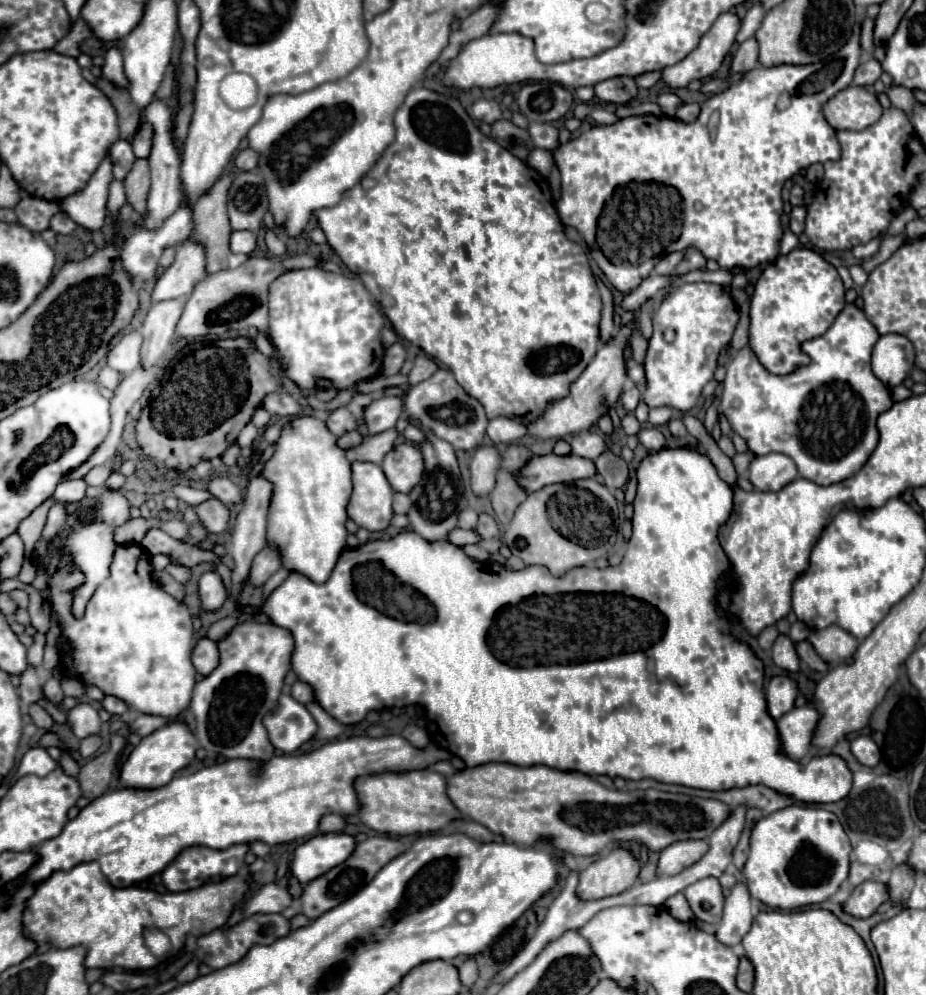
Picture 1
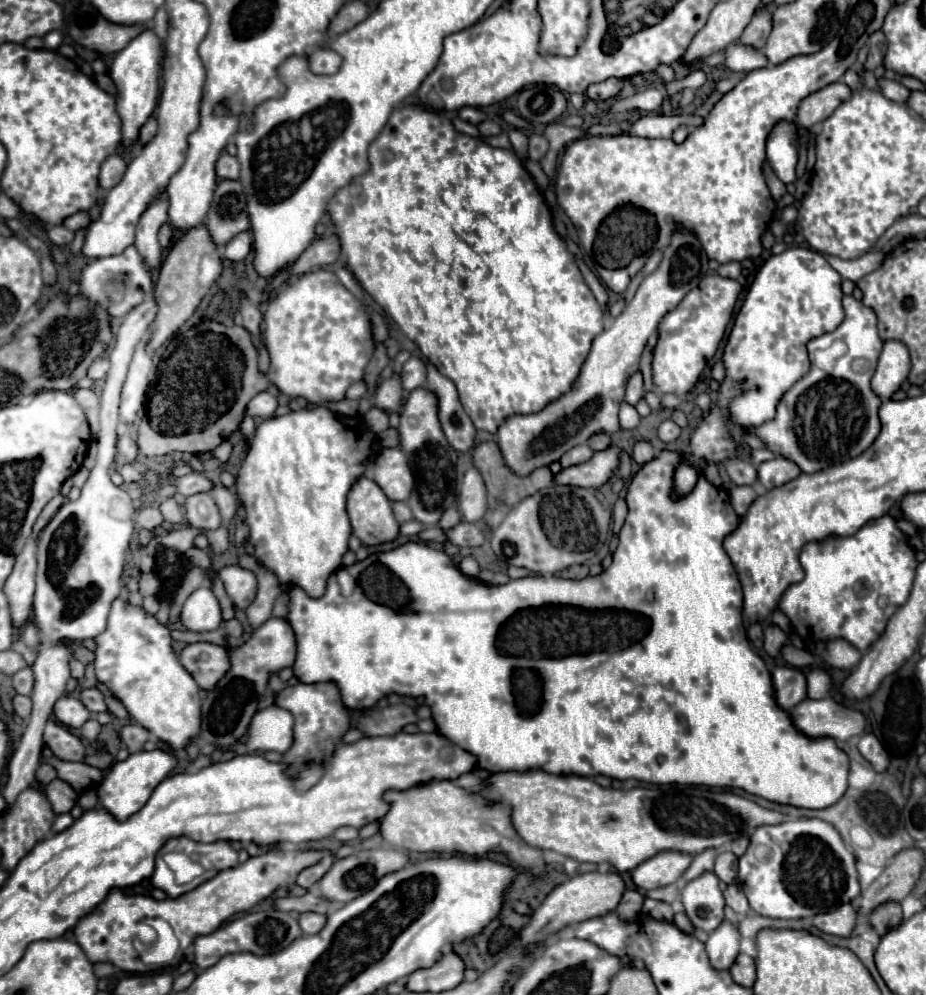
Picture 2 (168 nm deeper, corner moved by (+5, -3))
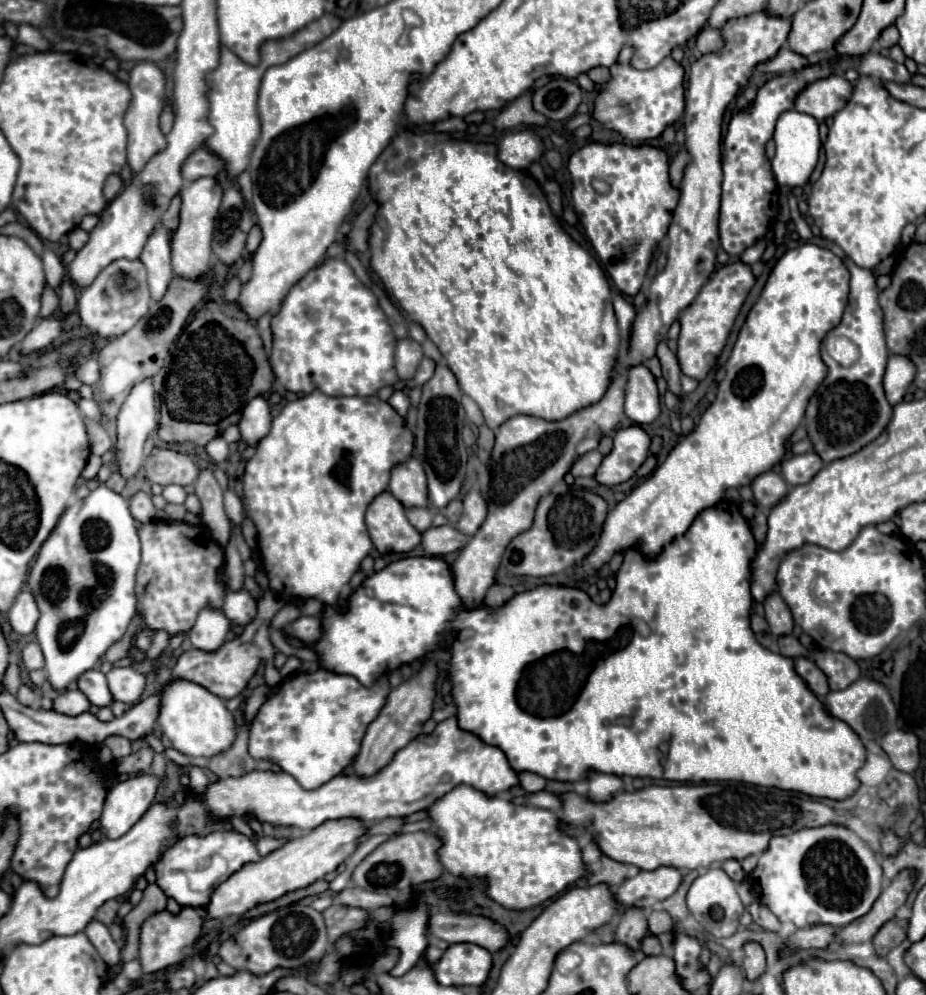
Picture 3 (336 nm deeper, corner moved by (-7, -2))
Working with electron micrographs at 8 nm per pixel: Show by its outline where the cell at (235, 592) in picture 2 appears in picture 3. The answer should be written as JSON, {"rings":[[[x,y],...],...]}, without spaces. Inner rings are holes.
{"rings":[[[228,590],[228,596],[224,600],[224,614],[232,624],[246,626],[256,618],[256,602],[246,590],[242,592]]]}

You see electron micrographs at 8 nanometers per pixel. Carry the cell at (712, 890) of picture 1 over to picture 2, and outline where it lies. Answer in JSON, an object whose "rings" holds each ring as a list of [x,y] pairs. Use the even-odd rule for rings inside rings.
{"rings":[[[704,873],[702,877],[688,881],[682,889],[682,903],[692,925],[708,933],[724,919],[724,897],[720,879],[714,873]]]}

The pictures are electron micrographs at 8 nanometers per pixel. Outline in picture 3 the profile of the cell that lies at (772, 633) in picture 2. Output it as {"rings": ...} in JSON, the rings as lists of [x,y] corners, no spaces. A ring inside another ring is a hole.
{"rings":[[[776,590],[766,596],[766,600],[764,600],[764,612],[766,612],[766,622],[770,626],[770,632],[774,636],[792,634],[792,626],[794,624],[792,624],[790,610],[786,608],[786,602],[778,596]]]}

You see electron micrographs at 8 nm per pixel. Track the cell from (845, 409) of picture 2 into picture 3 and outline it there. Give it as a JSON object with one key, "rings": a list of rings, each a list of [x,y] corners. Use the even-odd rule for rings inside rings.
{"rings":[[[848,256],[844,258],[844,264],[850,270],[850,300],[844,310],[842,322],[832,332],[842,332],[850,342],[854,342],[860,356],[852,366],[844,368],[834,360],[830,364],[830,356],[824,354],[828,376],[810,398],[810,404],[806,408],[808,434],[814,450],[822,456],[824,462],[832,462],[836,458],[858,452],[886,428],[892,416],[892,406],[888,404],[882,386],[888,362],[888,348],[882,336],[882,310],[878,308],[876,276],[872,270],[856,266]]]}

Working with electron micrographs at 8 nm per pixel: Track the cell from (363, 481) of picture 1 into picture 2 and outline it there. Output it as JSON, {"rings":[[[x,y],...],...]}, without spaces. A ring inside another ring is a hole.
{"rings":[[[366,475],[358,477],[348,493],[348,517],[352,533],[364,545],[392,541],[398,535],[398,523],[394,521],[390,499],[382,493],[378,483]]]}

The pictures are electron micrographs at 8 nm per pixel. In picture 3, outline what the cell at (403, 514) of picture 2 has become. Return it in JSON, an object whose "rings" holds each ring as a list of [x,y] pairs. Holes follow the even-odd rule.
{"rings":[[[408,508],[406,516],[418,532],[424,532],[432,526],[432,512],[428,508]]]}

